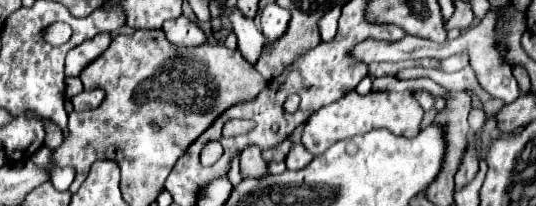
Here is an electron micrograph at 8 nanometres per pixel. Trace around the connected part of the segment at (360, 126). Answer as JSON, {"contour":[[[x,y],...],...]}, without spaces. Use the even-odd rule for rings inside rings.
{"contour":[[[352,90],[338,102],[320,108],[308,118],[302,132],[302,144],[312,156],[318,156],[338,140],[356,134],[366,134],[374,128],[386,128],[396,136],[414,138],[414,134],[420,132],[420,122],[422,122],[422,108],[414,100],[412,92],[370,92],[366,96],[360,96],[358,92]]]}

